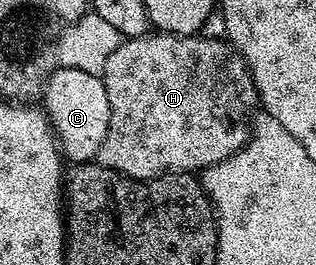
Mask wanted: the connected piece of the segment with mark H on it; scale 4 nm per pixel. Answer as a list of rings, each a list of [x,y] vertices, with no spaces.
[[[158,31],[131,36],[122,39],[119,50],[107,58],[103,79],[111,118],[107,138],[103,138],[95,160],[122,176],[152,180],[162,172],[193,174],[234,156],[250,138],[253,107],[256,109],[259,104],[257,88],[245,59],[224,39],[204,34],[175,36]]]

